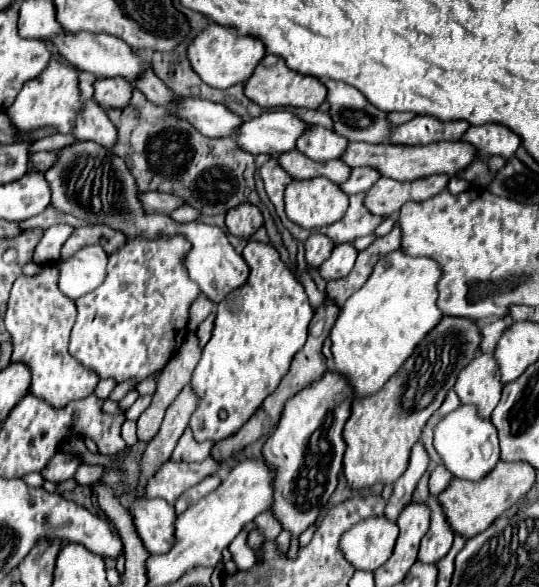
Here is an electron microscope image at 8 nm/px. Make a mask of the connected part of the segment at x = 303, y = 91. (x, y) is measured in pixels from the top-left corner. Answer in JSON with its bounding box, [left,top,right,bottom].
[245,54,327,108]

